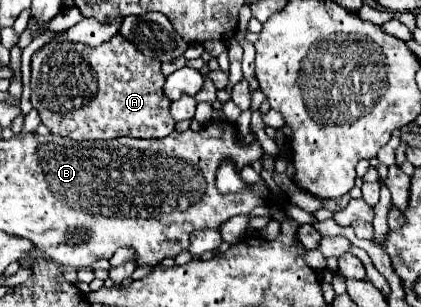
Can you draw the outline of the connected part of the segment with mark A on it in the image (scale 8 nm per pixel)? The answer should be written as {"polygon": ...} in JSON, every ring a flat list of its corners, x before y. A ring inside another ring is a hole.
{"polygon":[[119,34,97,48,73,42,45,46,37,50,31,60,31,104,51,134,71,140,111,140,119,136,165,138,175,128,175,120,171,120,169,114,171,102,163,96,161,90,165,76,159,68,159,60,143,56]]}

